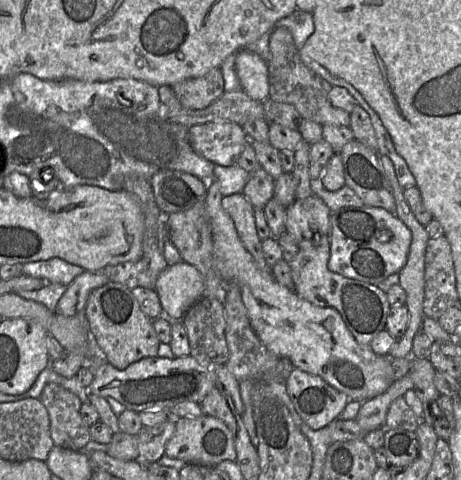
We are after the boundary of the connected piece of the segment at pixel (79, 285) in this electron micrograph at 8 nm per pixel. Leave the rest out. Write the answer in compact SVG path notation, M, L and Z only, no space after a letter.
M85 270L67 286L54 312L64 317L74 317L78 313L84 312L91 292L108 282L110 280L103 271Z

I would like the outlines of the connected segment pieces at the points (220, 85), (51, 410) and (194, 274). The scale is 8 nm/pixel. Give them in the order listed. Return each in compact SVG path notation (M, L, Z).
M213 68L203 76L182 80L171 88L183 107L201 110L224 93L224 80L221 69Z
M49 383L43 388L39 400L47 410L54 445L83 451L91 435L90 427L80 414L83 403L79 397L55 383Z
M181 261L162 271L154 290L159 296L163 314L169 320L182 320L188 309L203 297L204 285L199 271Z

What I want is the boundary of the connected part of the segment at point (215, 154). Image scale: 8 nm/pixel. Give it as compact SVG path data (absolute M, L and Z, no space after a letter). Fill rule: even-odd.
M209 122L189 129L194 151L214 165L230 167L238 163L249 141L242 126L233 122Z

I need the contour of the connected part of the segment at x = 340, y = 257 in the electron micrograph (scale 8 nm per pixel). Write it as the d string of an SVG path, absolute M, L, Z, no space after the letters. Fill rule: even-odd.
M361 206L330 210L330 257L328 269L344 277L378 285L394 273L399 273L407 261L411 231L395 214L383 208Z

